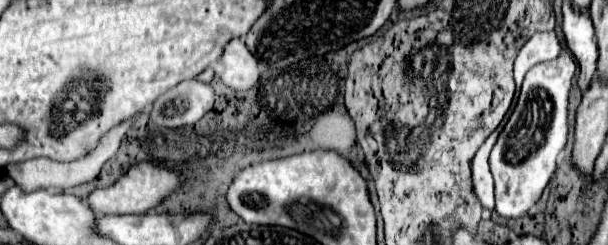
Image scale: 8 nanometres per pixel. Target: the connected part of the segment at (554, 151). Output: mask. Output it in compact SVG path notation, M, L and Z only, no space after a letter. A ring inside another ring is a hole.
M555 31L535 33L521 47L515 59L517 87L521 87L521 81L525 77L521 93L519 93L519 101L507 125L499 133L499 139L491 151L489 163L475 163L475 157L471 161L473 193L477 195L477 199L481 201L485 209L493 209L493 199L495 199L495 211L505 219L523 217L539 201L545 185L555 173L555 159L567 143L567 131L569 131L567 129L567 99L569 99L569 89L571 89L571 81L573 81L577 65L569 51L563 51L561 55L559 53L561 53L561 43ZM493 179L495 179L495 193L493 193Z

